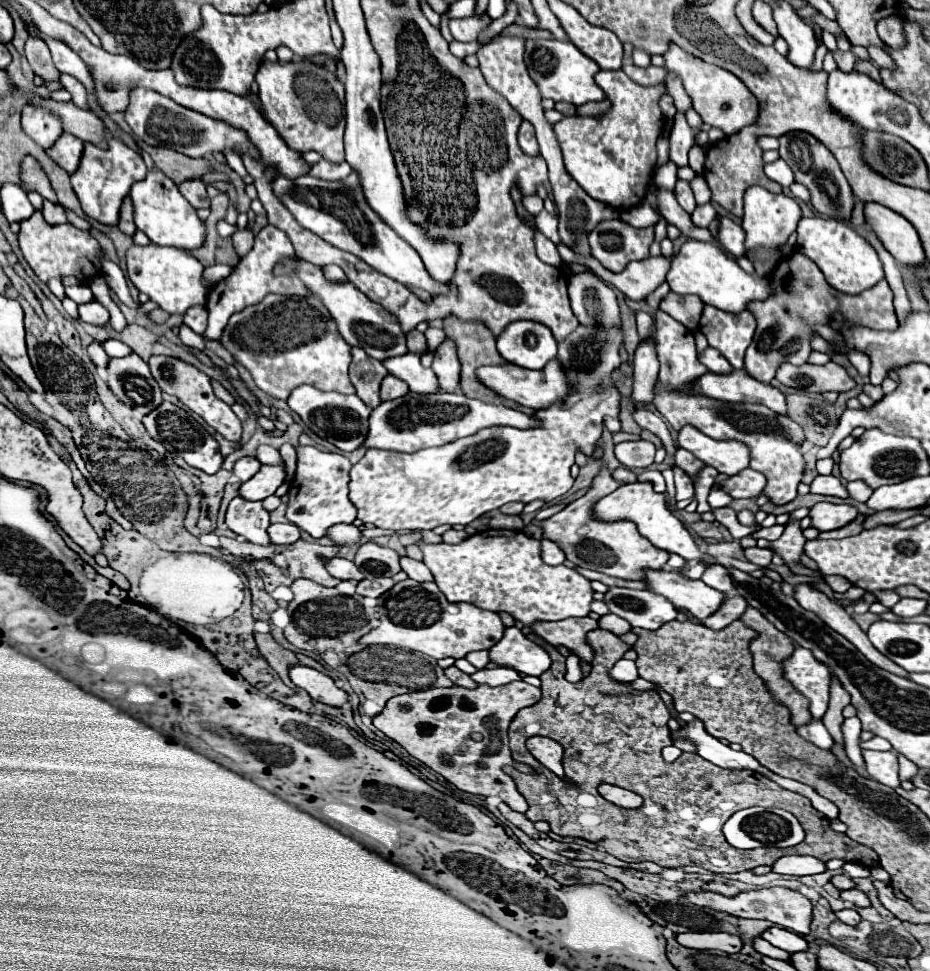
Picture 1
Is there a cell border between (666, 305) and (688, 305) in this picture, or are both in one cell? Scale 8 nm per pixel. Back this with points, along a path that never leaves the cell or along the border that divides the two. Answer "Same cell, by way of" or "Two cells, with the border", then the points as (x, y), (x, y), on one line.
Same cell, by way of (679, 310)

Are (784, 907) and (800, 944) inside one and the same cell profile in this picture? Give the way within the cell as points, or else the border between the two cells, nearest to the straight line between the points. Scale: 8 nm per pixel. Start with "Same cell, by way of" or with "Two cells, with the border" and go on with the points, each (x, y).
Two cells, with the border (774, 925), (779, 925), (781, 928), (786, 928), (787, 930), (792, 930), (794, 933), (805, 936)

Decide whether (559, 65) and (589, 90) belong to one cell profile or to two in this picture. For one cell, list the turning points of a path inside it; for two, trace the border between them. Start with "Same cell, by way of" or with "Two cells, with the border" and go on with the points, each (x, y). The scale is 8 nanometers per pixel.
Same cell, by way of (569, 85)

